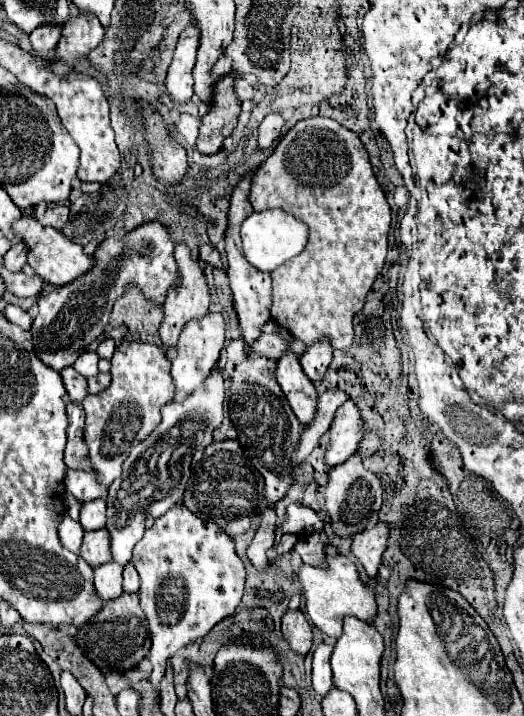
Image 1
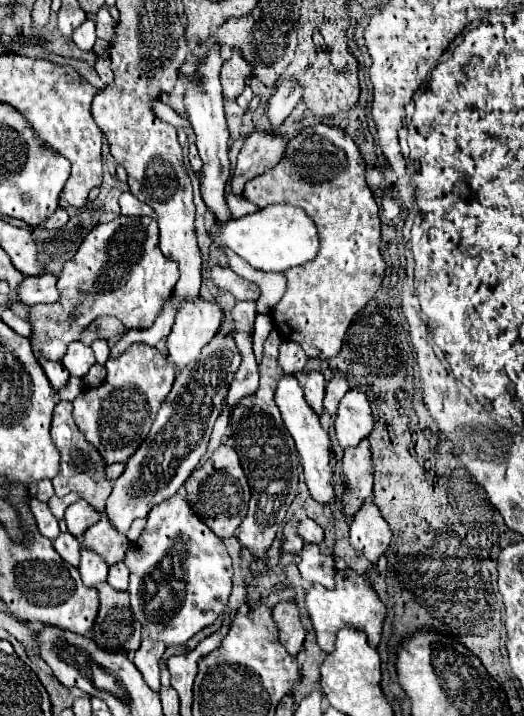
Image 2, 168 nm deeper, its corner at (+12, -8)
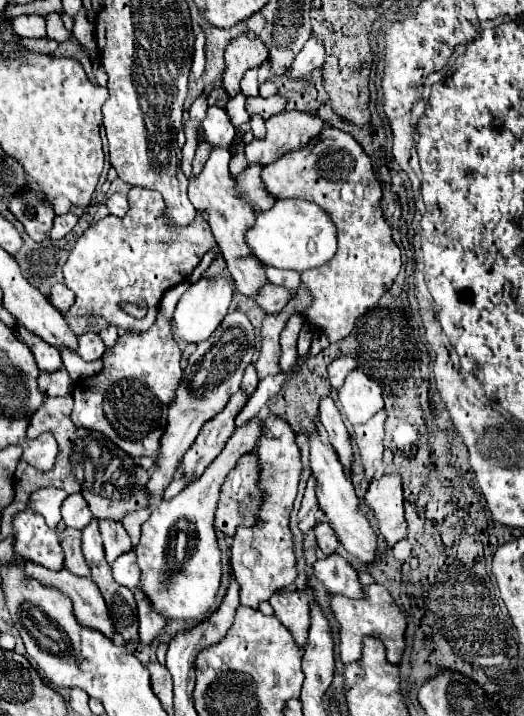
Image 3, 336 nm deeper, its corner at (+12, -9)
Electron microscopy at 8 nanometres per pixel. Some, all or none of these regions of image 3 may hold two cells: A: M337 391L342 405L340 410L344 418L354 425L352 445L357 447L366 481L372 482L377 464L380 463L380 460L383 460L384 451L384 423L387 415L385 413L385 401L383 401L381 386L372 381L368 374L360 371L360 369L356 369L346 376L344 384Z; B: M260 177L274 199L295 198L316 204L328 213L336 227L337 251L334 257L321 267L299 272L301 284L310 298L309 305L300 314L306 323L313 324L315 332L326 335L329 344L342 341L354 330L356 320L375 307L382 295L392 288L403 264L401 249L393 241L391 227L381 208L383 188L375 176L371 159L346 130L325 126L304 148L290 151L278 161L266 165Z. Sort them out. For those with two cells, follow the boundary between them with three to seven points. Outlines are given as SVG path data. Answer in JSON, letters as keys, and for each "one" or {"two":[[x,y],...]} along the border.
{"A":{"two":[[384,410],[379,410],[366,422],[354,426]]},"B":"one"}

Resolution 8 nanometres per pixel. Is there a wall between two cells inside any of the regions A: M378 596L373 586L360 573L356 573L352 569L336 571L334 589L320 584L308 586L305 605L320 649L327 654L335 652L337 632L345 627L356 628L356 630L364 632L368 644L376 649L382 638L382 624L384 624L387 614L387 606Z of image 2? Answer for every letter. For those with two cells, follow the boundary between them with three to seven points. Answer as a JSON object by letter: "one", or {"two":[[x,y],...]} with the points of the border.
{"A":"one"}

